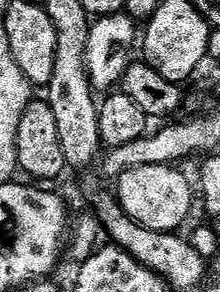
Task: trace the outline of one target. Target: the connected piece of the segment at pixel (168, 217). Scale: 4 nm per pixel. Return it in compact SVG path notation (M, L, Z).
M144 166L143 168L131 168L127 172L123 172L115 179L115 197L121 203L123 212L131 220L135 220L143 228L154 230L155 232L163 232L171 234L180 231L181 225L189 218L189 213L193 210L193 190L195 194L195 186L188 182L183 175L180 174L180 169L168 166Z

